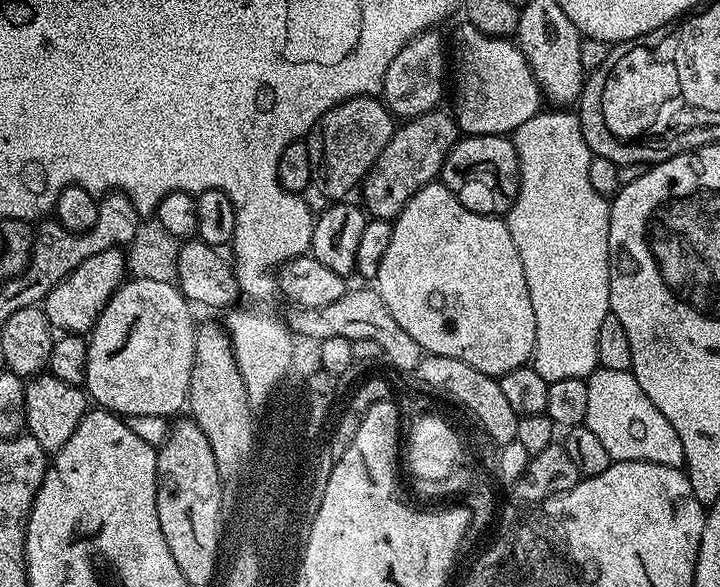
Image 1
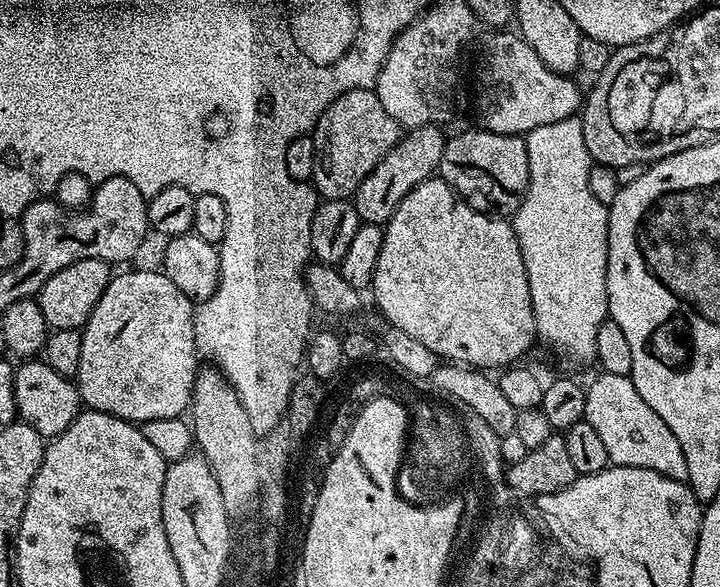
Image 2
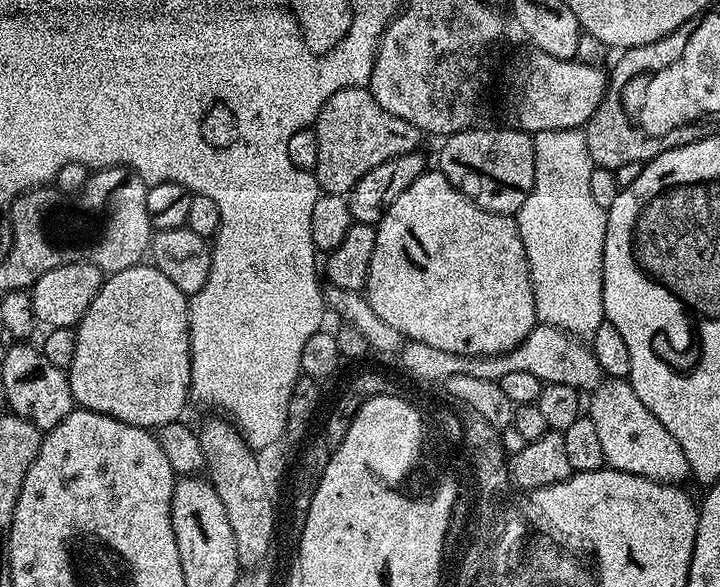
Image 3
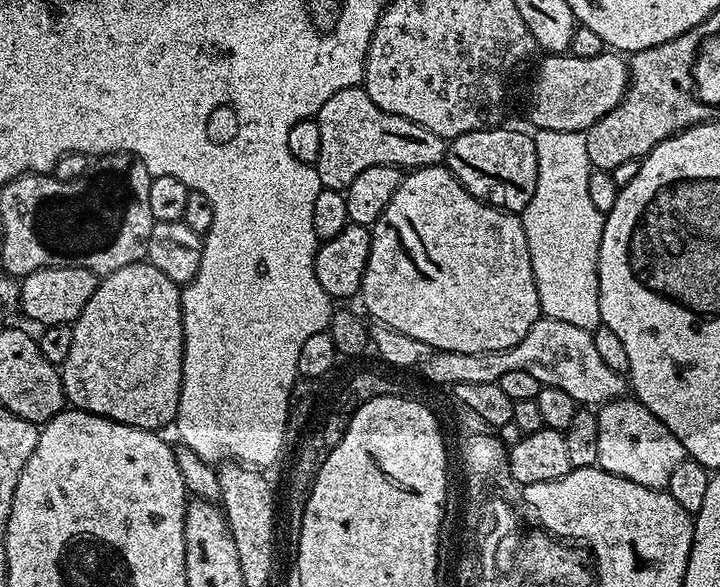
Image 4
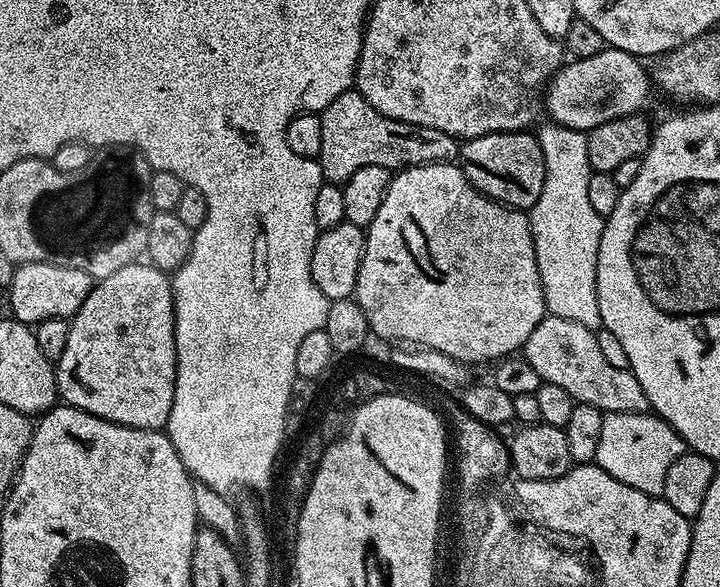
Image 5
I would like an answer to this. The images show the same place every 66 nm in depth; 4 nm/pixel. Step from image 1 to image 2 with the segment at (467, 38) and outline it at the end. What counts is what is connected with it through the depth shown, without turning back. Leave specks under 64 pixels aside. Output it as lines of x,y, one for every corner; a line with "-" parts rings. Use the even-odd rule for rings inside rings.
492,30
489,36
484,40
484,65
480,68
480,85
476,88
476,116
480,119
479,127
485,132
493,132
494,134
506,134
507,136
524,136
530,130
534,130
538,126
546,126
550,122
562,122
562,118
570,118
577,115
582,108
582,88
572,81
573,77
568,74
561,74
550,70
546,66
546,62
542,62
542,58
538,58
538,54
534,54
534,46
530,46
515,31
512,30

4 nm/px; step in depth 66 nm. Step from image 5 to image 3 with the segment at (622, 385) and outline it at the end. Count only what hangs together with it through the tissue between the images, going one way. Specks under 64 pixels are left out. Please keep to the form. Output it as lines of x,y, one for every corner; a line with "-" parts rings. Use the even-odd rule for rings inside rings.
537,323
535,328
518,347
497,356
463,356
450,350
438,350
438,346
426,346
426,342
408,340
398,353
400,364
416,380
424,384
439,385
454,374
464,374
473,378
486,378
499,382
514,370
526,370
534,374
544,384
565,384
577,390
595,389
601,383
602,373
594,358
591,347
583,339
570,336
549,324

